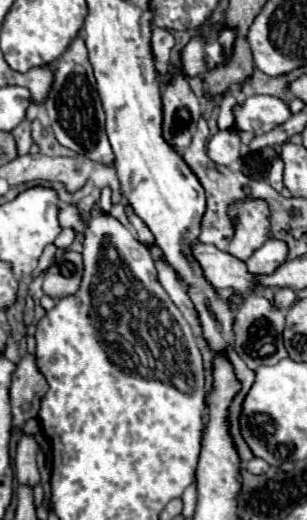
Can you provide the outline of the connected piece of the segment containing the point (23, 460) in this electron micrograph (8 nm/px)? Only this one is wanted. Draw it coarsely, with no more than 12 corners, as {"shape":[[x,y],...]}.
{"shape":[[22,436],[16,448],[16,478],[20,484],[40,482],[36,468],[38,442]]}

